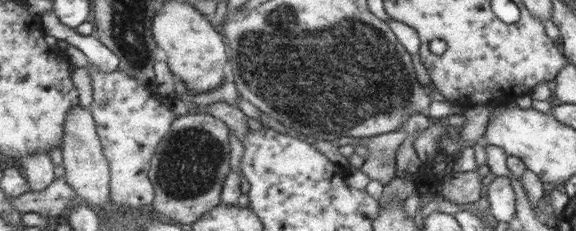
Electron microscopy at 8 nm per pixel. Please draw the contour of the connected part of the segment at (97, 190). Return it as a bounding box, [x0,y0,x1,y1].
[60,107,107,206]

